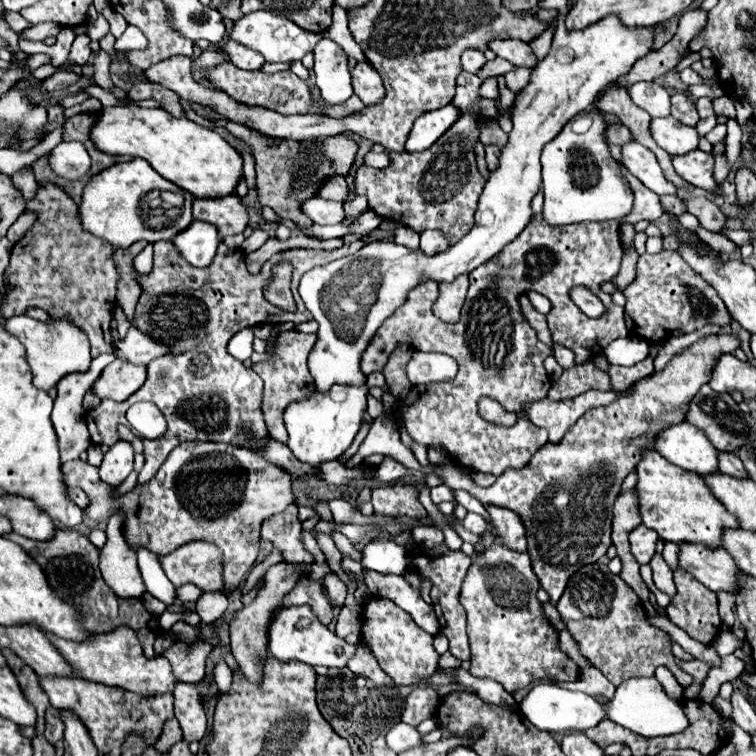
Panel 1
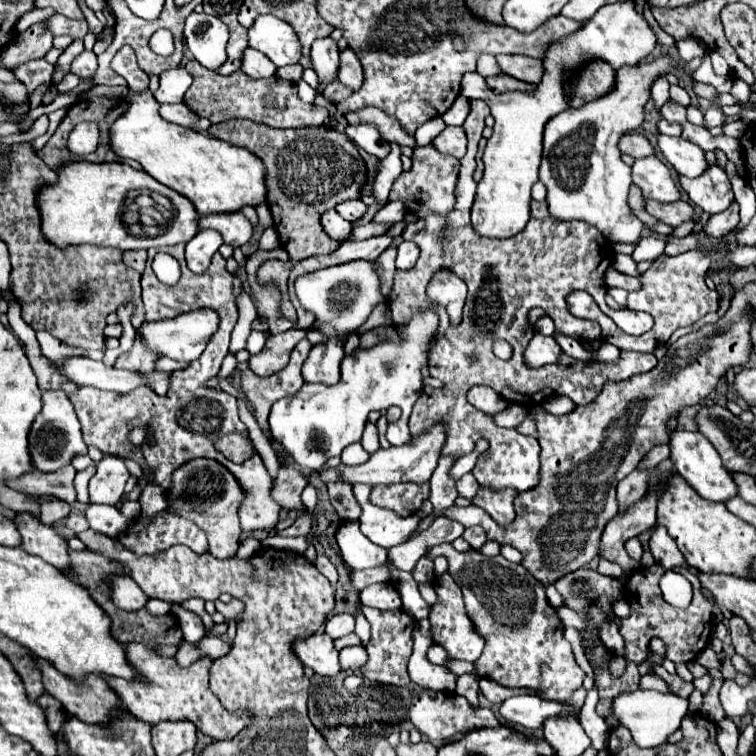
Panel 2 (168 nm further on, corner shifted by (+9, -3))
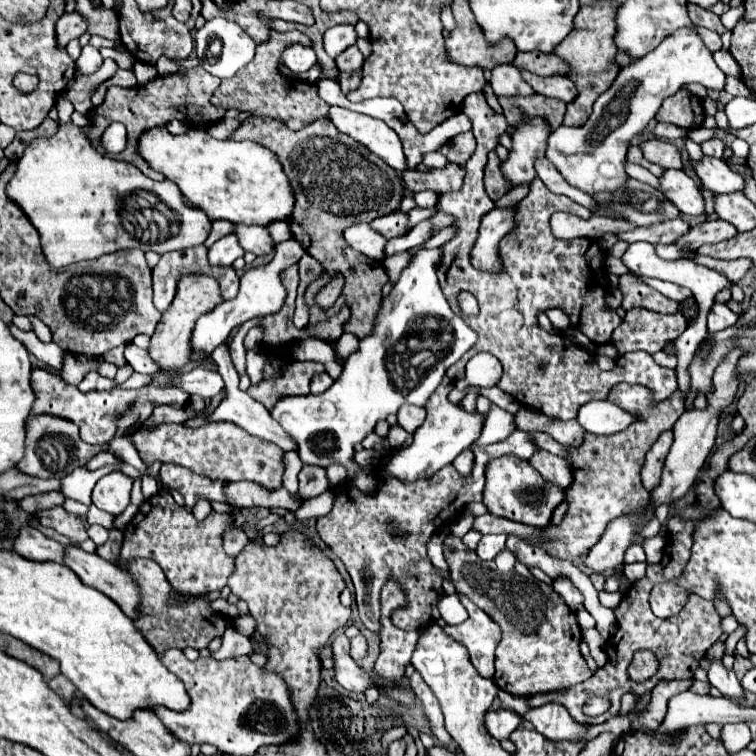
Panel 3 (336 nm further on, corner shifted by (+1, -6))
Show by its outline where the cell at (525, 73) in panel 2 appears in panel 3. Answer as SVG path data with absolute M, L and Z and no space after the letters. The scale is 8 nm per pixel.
M521 71L521 75L537 93L541 93L545 97L555 97L565 103L571 103L577 97L575 83L569 77L561 77L561 75L539 77L539 75L531 75L527 71Z

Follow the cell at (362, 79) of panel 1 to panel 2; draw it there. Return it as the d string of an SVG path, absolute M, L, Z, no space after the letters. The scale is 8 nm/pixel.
M349 48L341 52L341 64L339 64L337 78L341 84L345 84L353 92L357 92L363 86L363 70L361 70L361 62L351 52L353 50L349 50Z

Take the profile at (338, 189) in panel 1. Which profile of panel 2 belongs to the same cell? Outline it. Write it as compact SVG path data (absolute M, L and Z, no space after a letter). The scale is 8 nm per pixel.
M347 200L347 202L341 202L339 206L335 206L335 210L337 210L345 220L353 222L353 220L357 220L357 218L363 216L363 212L367 210L367 206L365 206L365 202L361 202L361 200Z

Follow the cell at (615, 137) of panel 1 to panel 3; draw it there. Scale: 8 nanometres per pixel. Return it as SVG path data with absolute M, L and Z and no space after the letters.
M649 139L649 141L641 143L641 149L643 149L643 157L649 159L651 163L657 163L657 165L661 165L665 169L683 169L681 153L669 141Z

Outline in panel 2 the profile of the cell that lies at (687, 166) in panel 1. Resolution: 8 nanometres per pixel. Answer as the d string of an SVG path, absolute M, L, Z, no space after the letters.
M709 164L699 178L679 176L681 188L689 194L691 202L701 206L707 214L719 214L733 202L731 182L723 168Z

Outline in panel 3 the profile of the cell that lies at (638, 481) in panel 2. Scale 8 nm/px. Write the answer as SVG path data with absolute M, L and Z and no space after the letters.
M663 431L659 435L657 443L647 453L647 459L645 459L645 465L641 471L641 481L643 481L643 487L647 487L647 491L653 491L659 485L665 457L671 449L671 441L673 441L673 431Z

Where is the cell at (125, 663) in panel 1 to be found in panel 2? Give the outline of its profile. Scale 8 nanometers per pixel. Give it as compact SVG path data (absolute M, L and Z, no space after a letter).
M127 642L125 644L125 656L133 670L137 670L135 680L125 678L109 678L107 674L101 674L103 680L109 682L109 686L119 694L119 700L123 702L123 708L127 708L131 714L135 714L139 720L157 724L161 720L191 720L199 730L203 730L207 736L215 740L233 738L243 726L249 724L247 714L231 714L227 712L219 698L209 690L209 668L211 658L199 658L189 668L181 668L175 658L161 658L155 654L153 648L147 648L143 644Z

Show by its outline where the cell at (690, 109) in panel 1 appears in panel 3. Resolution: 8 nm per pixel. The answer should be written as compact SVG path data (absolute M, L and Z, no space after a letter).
M709 139L709 141L701 143L701 149L703 149L703 153L705 153L707 157L719 157L719 159L721 159L725 145L723 145L719 139Z

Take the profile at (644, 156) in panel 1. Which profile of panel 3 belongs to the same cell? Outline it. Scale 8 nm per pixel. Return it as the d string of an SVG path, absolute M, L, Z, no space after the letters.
M667 169L661 177L661 189L677 205L681 213L691 215L691 217L705 215L703 195L697 183L685 171Z

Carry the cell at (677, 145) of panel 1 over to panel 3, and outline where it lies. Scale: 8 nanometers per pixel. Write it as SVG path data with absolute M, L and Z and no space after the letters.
M703 157L703 161L693 163L693 169L701 183L713 193L737 193L745 189L745 177L731 171L723 159Z

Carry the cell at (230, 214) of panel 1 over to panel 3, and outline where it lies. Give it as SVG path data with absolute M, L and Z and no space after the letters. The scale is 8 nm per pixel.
M235 225L235 235L239 237L239 243L245 251L251 251L255 255L267 255L267 253L275 251L275 243L265 227Z

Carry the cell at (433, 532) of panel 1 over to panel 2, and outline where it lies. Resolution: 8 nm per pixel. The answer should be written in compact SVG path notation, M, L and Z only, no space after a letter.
M437 544L431 550L435 550L435 554L443 554L449 560L449 572L463 592L467 616L473 622L477 634L485 638L483 654L475 660L475 670L481 678L489 678L507 688L537 688L541 690L541 696L549 700L567 700L579 686L583 686L585 672L577 666L571 646L563 638L563 624L559 622L553 606L547 602L543 586L521 564L513 564L501 554L487 558L477 550L457 552L451 544Z

